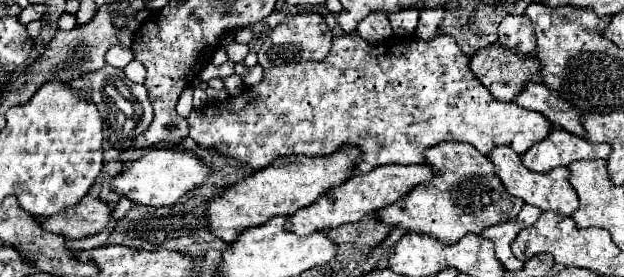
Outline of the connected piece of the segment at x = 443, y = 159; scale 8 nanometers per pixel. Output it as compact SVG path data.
M441 142L439 146L425 150L425 164L433 168L433 178L417 184L397 202L377 210L377 220L387 226L401 226L417 234L429 234L451 244L469 232L481 234L487 226L513 220L521 212L523 200L507 194L491 162L473 146L463 142Z

